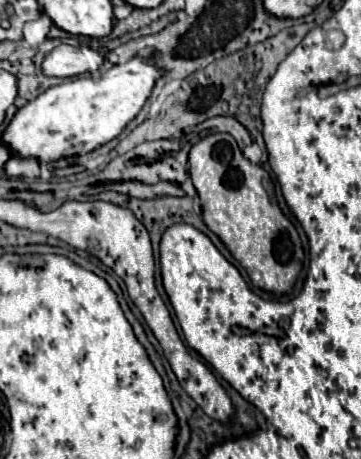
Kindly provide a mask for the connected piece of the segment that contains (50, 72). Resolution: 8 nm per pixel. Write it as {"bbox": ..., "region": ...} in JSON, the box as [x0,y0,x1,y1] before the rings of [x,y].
{"bbox":[43,44,103,78],"region":[[[59,44],[53,48],[45,60],[43,60],[43,72],[45,76],[57,76],[57,78],[71,78],[85,72],[97,72],[103,64],[103,56],[87,46],[69,46]]]}

